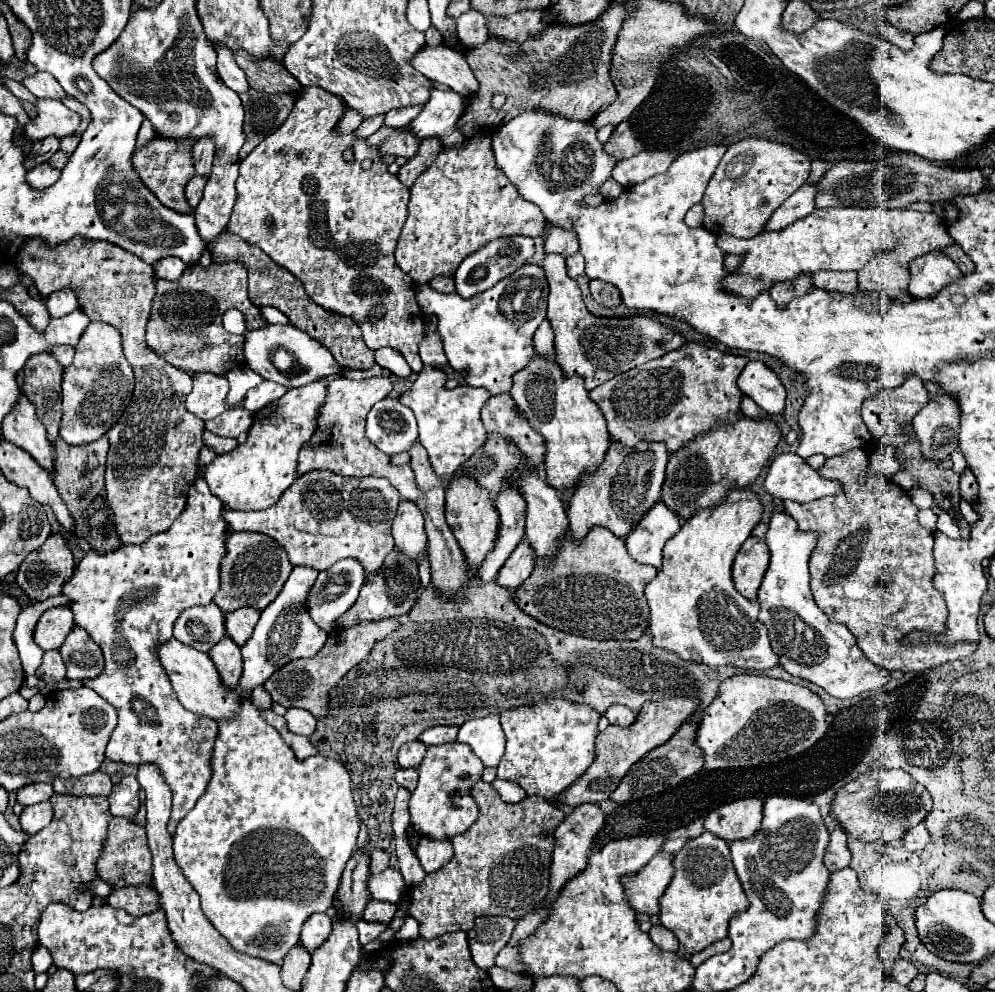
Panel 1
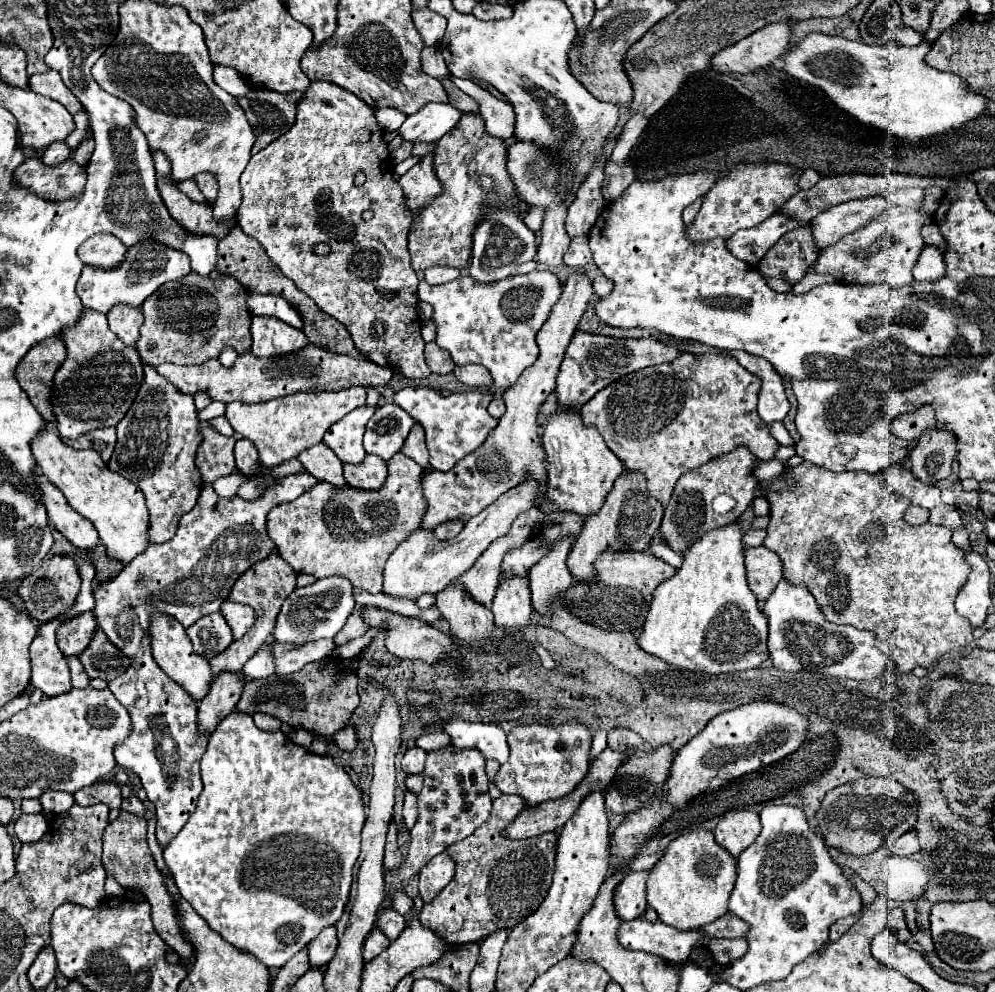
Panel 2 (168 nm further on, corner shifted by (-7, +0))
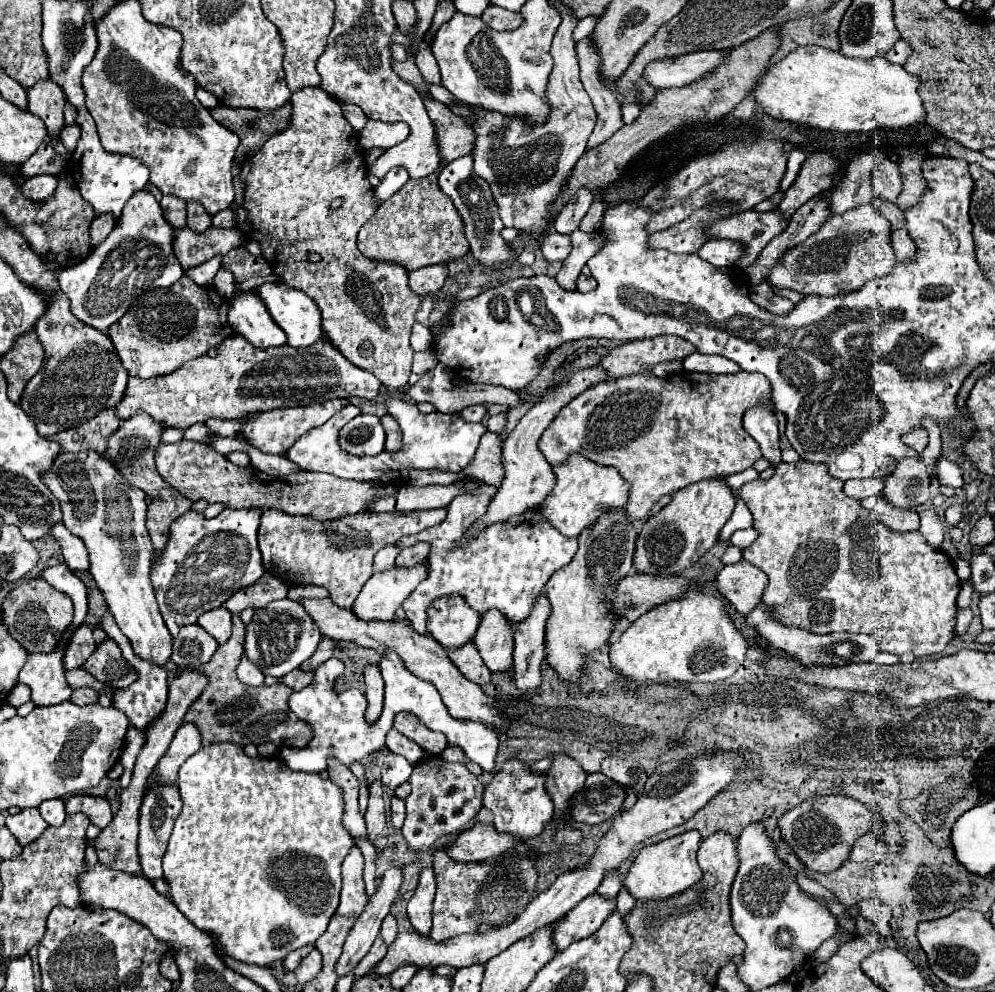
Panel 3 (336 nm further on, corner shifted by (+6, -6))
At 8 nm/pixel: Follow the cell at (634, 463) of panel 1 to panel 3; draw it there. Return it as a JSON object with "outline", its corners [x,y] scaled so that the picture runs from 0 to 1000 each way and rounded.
{"outline":[[[613,513],[597,525],[593,533],[581,541],[581,555],[575,566],[561,574],[549,588],[549,600],[555,608],[555,620],[549,630],[549,660],[551,668],[559,674],[563,684],[579,689],[585,682],[587,662],[591,656],[611,646],[615,624],[611,622],[611,606],[617,602],[621,584],[635,576],[635,561],[639,551],[639,533],[627,513]]]}

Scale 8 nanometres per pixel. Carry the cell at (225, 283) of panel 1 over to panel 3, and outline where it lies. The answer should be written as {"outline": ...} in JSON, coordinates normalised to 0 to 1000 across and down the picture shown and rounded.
{"outline":[[[183,279],[167,291],[151,291],[141,297],[123,324],[111,328],[109,338],[125,372],[133,380],[149,382],[169,378],[181,372],[187,364],[205,358],[209,350],[219,350],[235,336],[227,324],[229,311],[231,303],[213,287],[201,289],[189,279]]]}

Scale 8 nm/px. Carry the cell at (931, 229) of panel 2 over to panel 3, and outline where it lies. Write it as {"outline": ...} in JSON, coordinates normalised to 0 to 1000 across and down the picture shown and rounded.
{"outline":[[[878,197],[878,201],[876,201],[876,205],[878,205],[878,209],[882,209],[882,213],[896,225],[898,231],[911,231],[911,219],[909,219],[909,215],[903,211],[901,205],[886,203],[886,201],[880,199],[880,197]]]}

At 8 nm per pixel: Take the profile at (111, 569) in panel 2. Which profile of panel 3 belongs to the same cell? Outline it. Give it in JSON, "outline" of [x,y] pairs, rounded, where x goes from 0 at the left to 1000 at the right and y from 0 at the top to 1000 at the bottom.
{"outline":[[[90,592],[88,594],[88,620],[86,620],[86,630],[88,632],[96,632],[101,628],[101,622],[109,616],[105,600],[98,592]]]}

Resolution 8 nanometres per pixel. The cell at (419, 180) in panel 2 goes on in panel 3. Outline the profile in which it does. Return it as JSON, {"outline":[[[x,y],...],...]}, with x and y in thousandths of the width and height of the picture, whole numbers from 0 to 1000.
{"outline":[[[444,161],[440,169],[424,180],[410,180],[380,213],[364,227],[360,235],[360,251],[366,259],[378,263],[398,263],[406,271],[416,273],[434,265],[450,265],[470,255],[466,227],[456,211],[452,199],[440,189],[440,178],[446,168]]]}

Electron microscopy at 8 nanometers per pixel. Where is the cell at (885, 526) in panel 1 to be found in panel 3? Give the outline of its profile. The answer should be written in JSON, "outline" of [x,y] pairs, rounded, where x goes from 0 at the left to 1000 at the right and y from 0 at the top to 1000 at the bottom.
{"outline":[[[784,467],[780,471],[780,477],[774,483],[760,483],[750,489],[746,489],[742,495],[742,501],[752,509],[754,517],[758,519],[758,533],[762,535],[762,543],[746,555],[748,564],[752,568],[758,568],[772,580],[772,590],[768,594],[766,606],[768,610],[778,614],[778,622],[782,622],[790,630],[802,630],[814,638],[836,638],[836,636],[852,636],[852,638],[880,638],[877,640],[878,648],[881,646],[882,656],[899,659],[902,661],[917,658],[919,662],[931,662],[939,660],[951,654],[951,650],[961,642],[959,632],[961,632],[961,602],[965,596],[965,584],[961,580],[959,568],[949,555],[943,555],[933,549],[929,539],[925,535],[915,535],[915,537],[903,537],[892,533],[886,525],[880,523],[880,519],[866,511],[862,503],[856,503],[848,497],[848,485],[842,485],[830,477],[830,471],[824,467]]]}

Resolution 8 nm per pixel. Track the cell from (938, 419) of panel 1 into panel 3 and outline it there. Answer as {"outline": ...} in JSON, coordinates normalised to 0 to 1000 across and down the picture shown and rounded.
{"outline":[[[905,463],[901,473],[894,481],[890,481],[888,501],[898,511],[921,513],[923,509],[933,505],[933,491],[935,491],[935,477],[927,463]]]}

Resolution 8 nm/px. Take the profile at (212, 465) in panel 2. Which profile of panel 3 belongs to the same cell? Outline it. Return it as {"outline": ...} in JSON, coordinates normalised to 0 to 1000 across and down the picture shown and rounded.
{"outline":[[[181,445],[163,447],[157,457],[157,473],[167,481],[175,493],[179,493],[191,505],[209,503],[211,507],[223,505],[229,511],[259,511],[259,513],[283,513],[287,517],[314,519],[320,523],[338,523],[352,517],[362,517],[370,513],[370,507],[378,501],[396,499],[396,489],[376,489],[364,485],[350,485],[330,477],[304,475],[289,481],[271,481],[257,475],[255,471],[243,473],[233,469],[225,459],[217,457],[213,451],[201,445]]]}

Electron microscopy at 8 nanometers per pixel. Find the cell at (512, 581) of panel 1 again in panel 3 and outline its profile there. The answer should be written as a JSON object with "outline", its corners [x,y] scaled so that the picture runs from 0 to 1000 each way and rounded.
{"outline":[[[492,614],[484,620],[476,646],[494,678],[507,676],[515,670],[517,636],[511,622],[507,622],[501,614]]]}

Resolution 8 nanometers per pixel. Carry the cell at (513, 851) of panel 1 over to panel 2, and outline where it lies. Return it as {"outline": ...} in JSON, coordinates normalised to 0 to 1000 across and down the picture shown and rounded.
{"outline":[[[504,801],[495,807],[491,826],[477,836],[469,846],[449,854],[457,868],[455,888],[437,904],[435,910],[423,916],[423,930],[451,951],[483,949],[497,936],[514,936],[532,924],[548,906],[560,856],[560,842],[546,840],[534,846],[508,846],[506,836],[528,816],[520,801]]]}

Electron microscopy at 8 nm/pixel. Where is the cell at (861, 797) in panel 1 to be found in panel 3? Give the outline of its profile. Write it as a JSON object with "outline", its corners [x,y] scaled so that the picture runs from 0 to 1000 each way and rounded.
{"outline":[[[850,801],[818,803],[790,818],[782,828],[788,848],[798,856],[798,860],[806,866],[806,870],[814,878],[822,880],[836,880],[844,876],[846,870],[852,868],[860,846],[874,840],[878,832],[880,832],[878,818],[866,807]]]}

